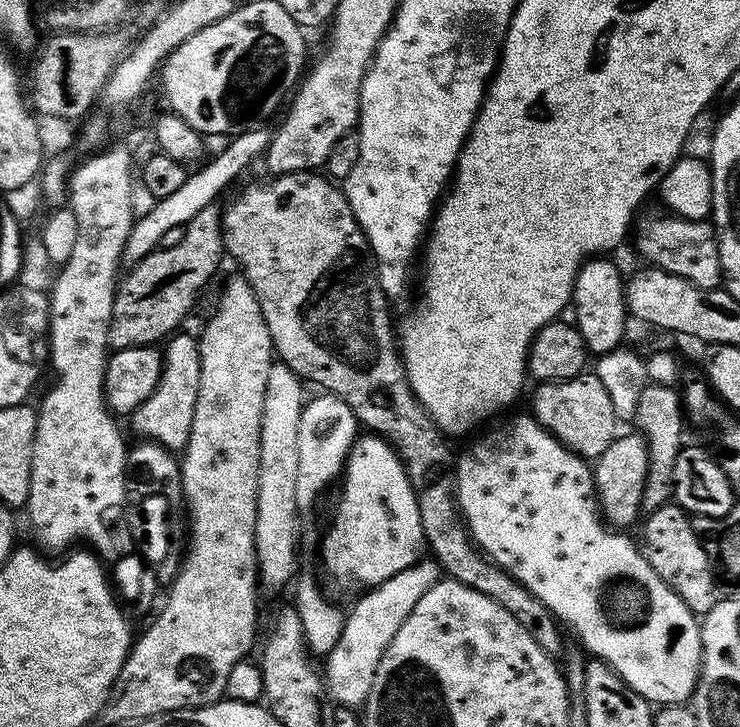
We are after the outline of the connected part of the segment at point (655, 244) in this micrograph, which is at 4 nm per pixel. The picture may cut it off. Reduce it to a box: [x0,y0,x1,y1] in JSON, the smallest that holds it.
[635,214,724,290]

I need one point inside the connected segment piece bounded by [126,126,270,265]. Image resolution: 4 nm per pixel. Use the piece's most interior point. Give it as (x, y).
(179, 208)

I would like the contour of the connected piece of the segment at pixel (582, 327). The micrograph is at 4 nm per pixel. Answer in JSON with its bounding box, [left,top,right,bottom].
[570,258,630,358]

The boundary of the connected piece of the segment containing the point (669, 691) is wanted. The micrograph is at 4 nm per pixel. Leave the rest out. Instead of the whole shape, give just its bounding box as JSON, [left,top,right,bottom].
[456,414,704,706]

